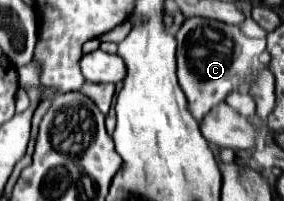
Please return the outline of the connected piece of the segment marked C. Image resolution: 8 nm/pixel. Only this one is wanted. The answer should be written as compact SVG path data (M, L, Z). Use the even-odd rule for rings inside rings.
M185 18L175 34L177 38L177 80L187 96L189 112L195 120L201 120L209 108L223 102L223 98L237 90L253 72L251 64L257 64L257 56L265 50L265 40L247 38L237 26L207 18Z

